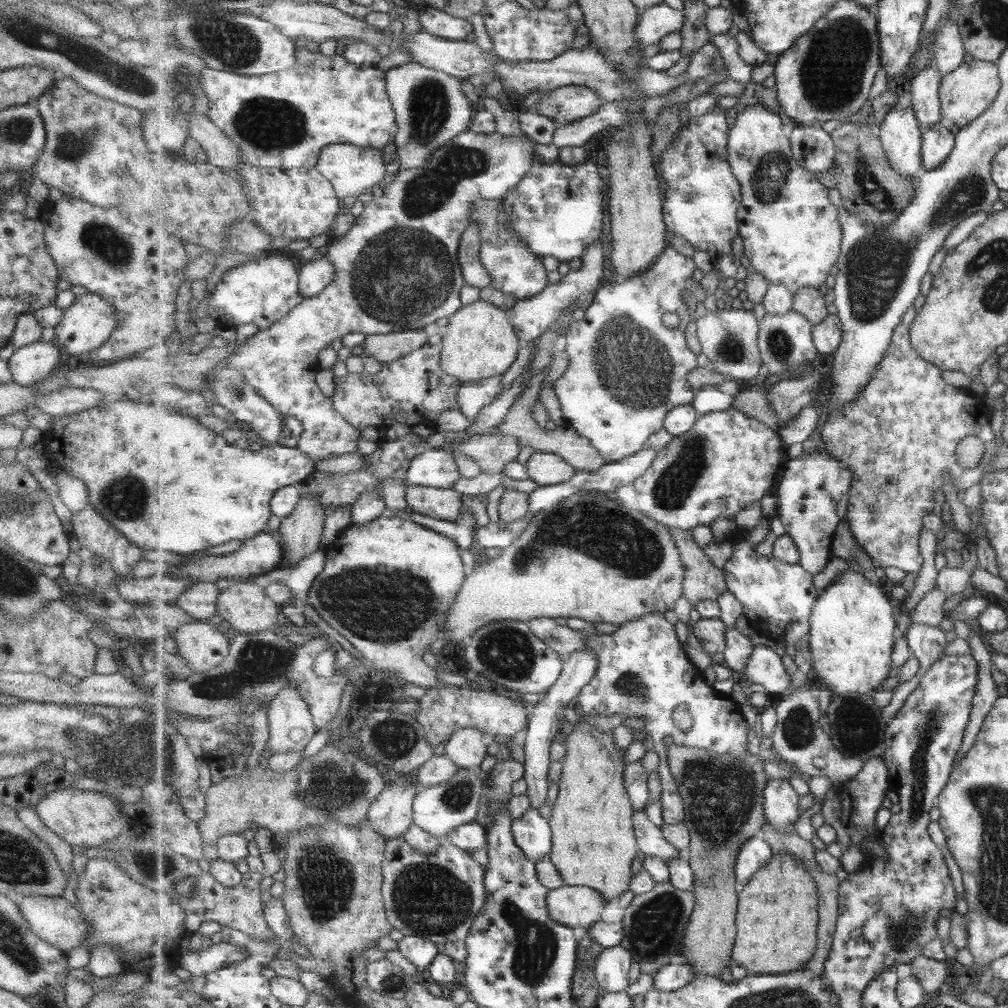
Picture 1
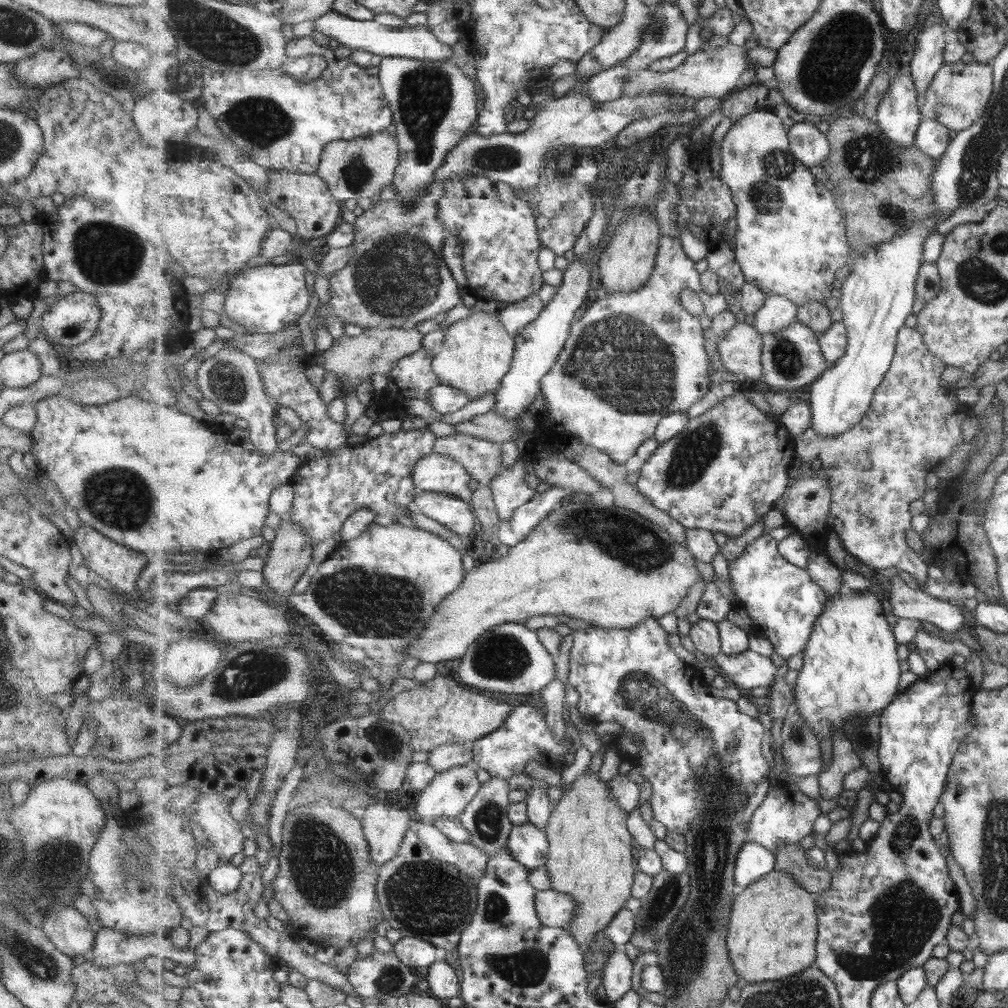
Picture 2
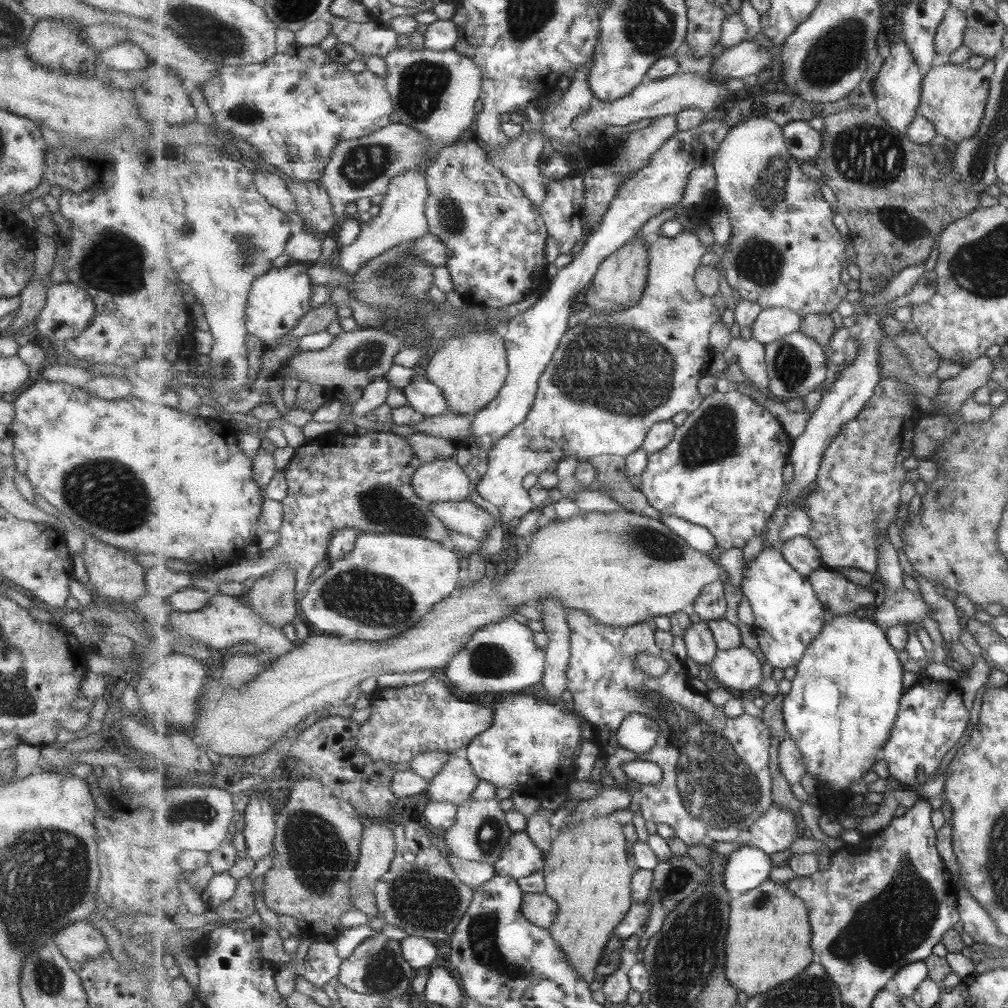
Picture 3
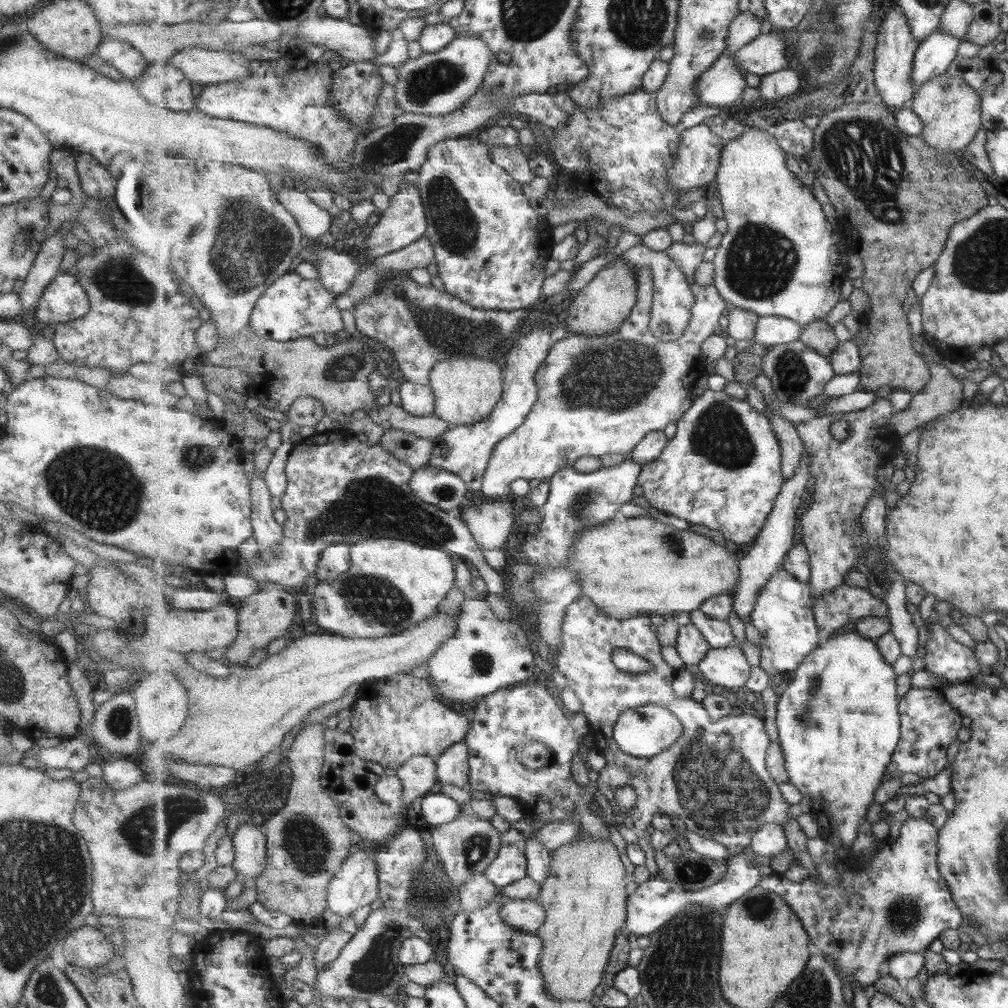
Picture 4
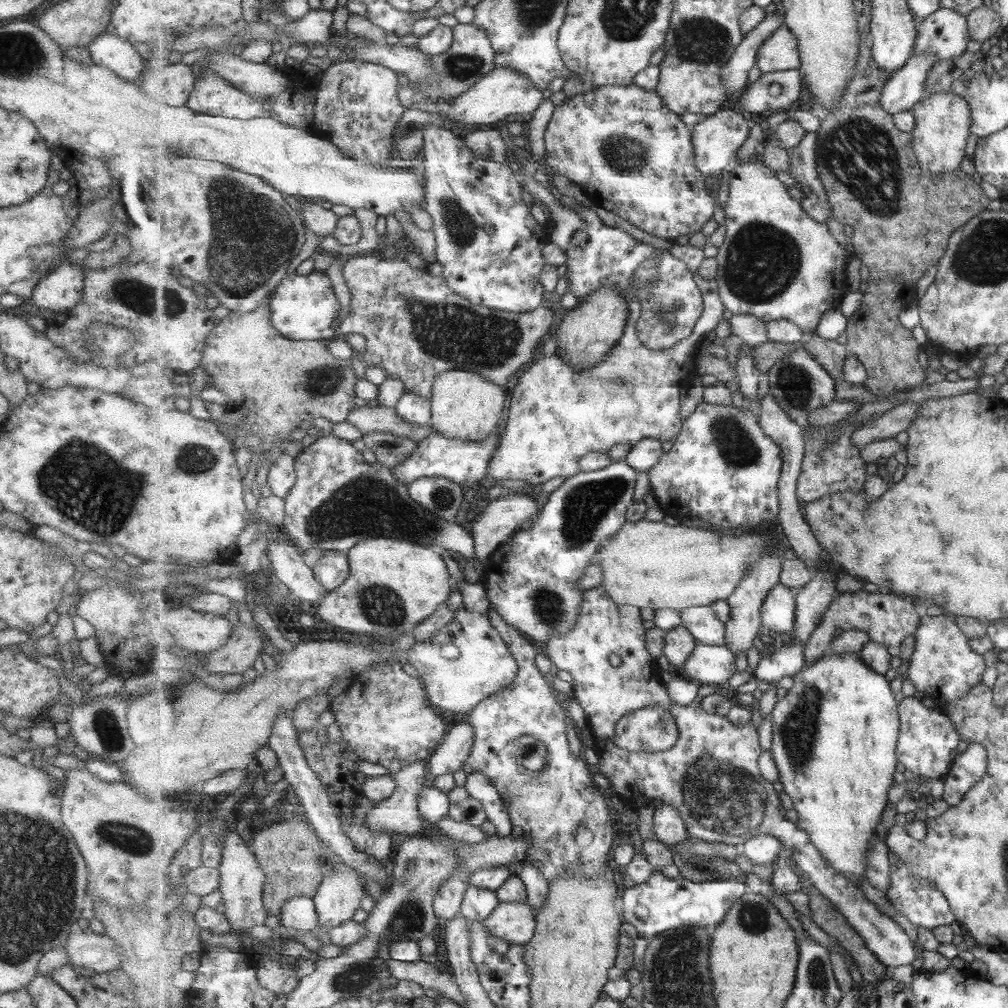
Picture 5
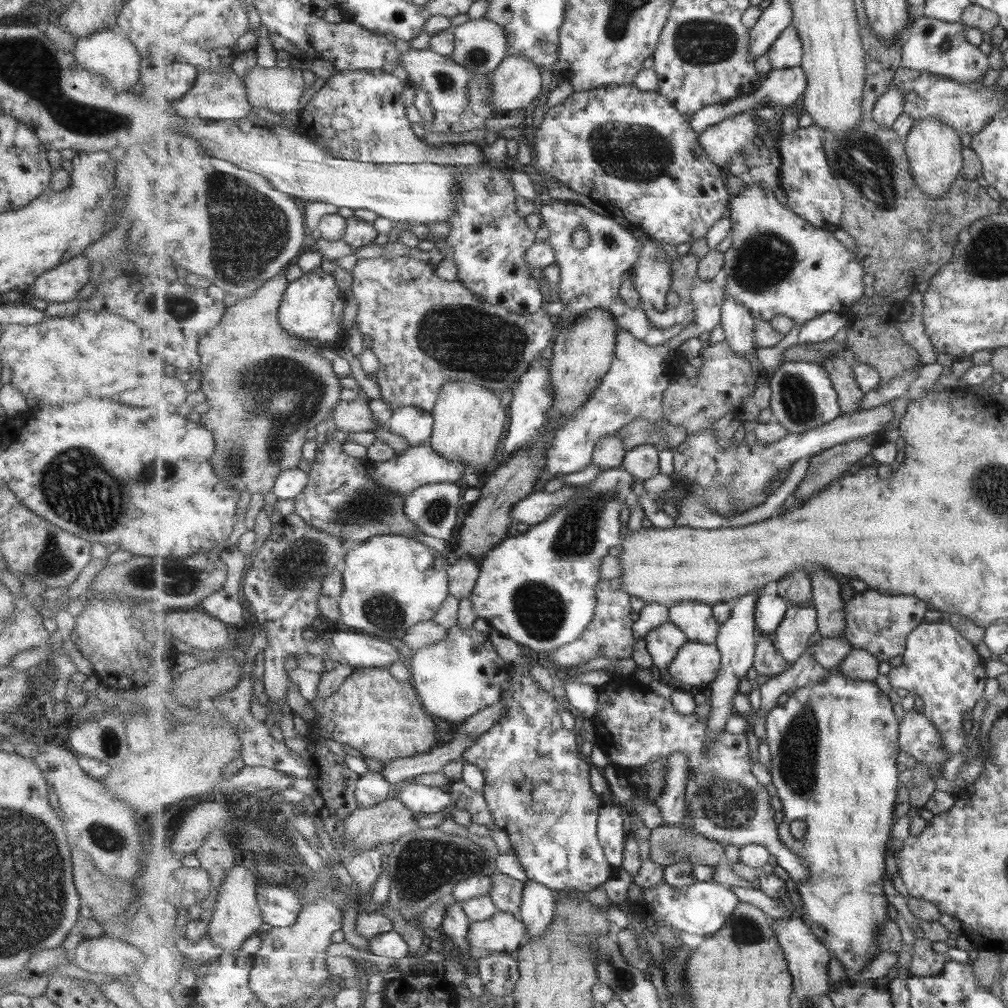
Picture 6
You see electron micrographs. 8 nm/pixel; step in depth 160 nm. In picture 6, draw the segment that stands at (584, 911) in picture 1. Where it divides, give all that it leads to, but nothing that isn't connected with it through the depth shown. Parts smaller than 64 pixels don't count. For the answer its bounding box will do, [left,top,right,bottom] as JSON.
[467,911,529,955]

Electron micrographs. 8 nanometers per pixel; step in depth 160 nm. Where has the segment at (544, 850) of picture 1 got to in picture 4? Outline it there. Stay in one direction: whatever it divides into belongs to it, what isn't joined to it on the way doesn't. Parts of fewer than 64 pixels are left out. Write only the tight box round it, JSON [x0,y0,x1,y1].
[484,845,527,890]

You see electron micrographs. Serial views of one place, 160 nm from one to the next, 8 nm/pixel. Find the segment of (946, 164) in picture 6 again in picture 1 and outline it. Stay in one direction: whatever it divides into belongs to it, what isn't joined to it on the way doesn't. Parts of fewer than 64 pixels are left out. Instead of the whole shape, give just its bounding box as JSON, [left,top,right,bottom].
[940,59,1000,128]

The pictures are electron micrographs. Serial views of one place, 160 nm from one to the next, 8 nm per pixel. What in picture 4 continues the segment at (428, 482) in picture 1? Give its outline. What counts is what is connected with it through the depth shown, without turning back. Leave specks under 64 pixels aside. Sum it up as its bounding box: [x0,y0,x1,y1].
[410,466,469,514]

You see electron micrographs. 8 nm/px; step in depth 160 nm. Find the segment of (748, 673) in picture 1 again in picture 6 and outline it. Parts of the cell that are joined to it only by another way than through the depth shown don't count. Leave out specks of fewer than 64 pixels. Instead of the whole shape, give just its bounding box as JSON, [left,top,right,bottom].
[668,641,721,691]

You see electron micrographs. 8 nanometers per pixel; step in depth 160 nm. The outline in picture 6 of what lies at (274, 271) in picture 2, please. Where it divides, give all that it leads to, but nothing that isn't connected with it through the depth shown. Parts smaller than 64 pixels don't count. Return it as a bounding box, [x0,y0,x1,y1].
[278,266,345,347]

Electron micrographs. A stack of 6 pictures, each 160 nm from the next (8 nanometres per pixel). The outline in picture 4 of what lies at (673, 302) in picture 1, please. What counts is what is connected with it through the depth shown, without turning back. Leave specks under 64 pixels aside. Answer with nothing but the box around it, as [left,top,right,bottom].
[481,213,728,501]

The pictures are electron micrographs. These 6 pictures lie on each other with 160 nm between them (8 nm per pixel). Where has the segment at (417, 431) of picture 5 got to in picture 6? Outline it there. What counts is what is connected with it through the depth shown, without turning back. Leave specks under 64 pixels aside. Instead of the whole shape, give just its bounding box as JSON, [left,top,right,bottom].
[329,396,379,432]

